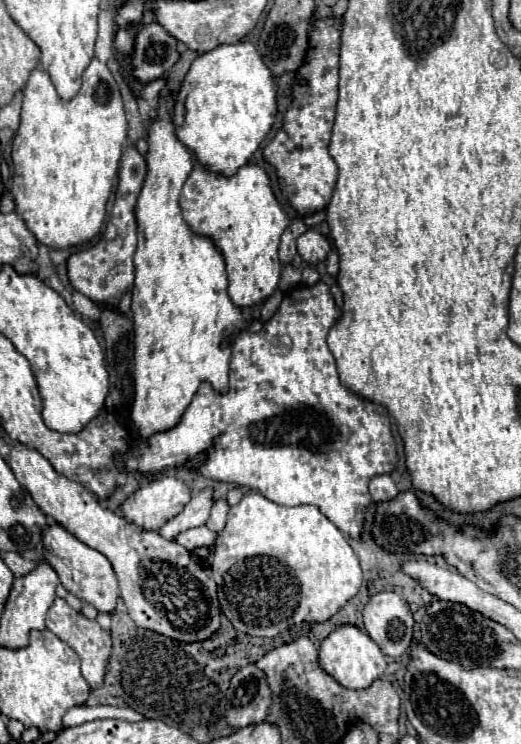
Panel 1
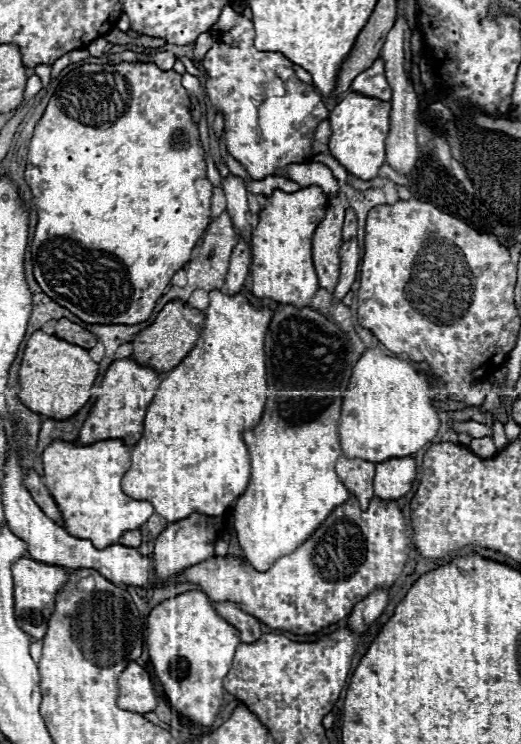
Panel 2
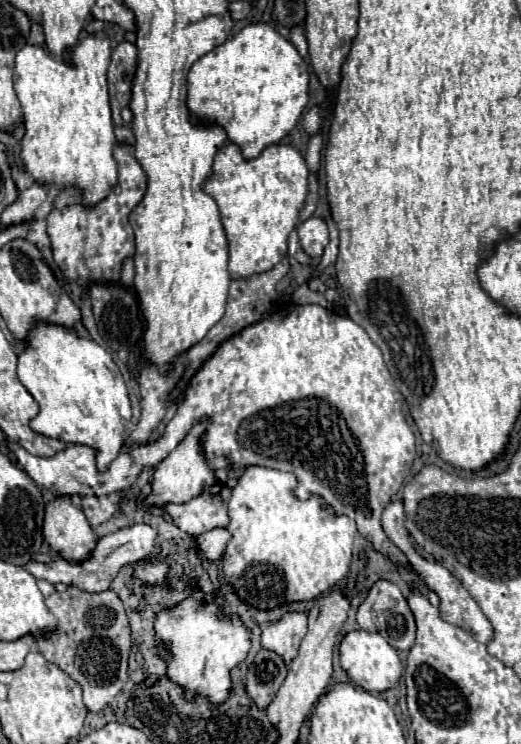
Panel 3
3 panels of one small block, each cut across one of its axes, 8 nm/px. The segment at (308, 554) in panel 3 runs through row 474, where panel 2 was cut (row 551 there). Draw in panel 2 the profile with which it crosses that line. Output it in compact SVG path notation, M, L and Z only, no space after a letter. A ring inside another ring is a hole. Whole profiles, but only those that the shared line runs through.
M280 304L266 332L264 350L270 392L260 424L244 432L252 474L248 488L232 510L242 554L258 572L266 572L280 556L304 544L332 510L350 498L334 466L342 454L338 418L352 374L352 364L348 364L352 348L340 328L338 332L318 332L322 324L338 328L312 308Z

